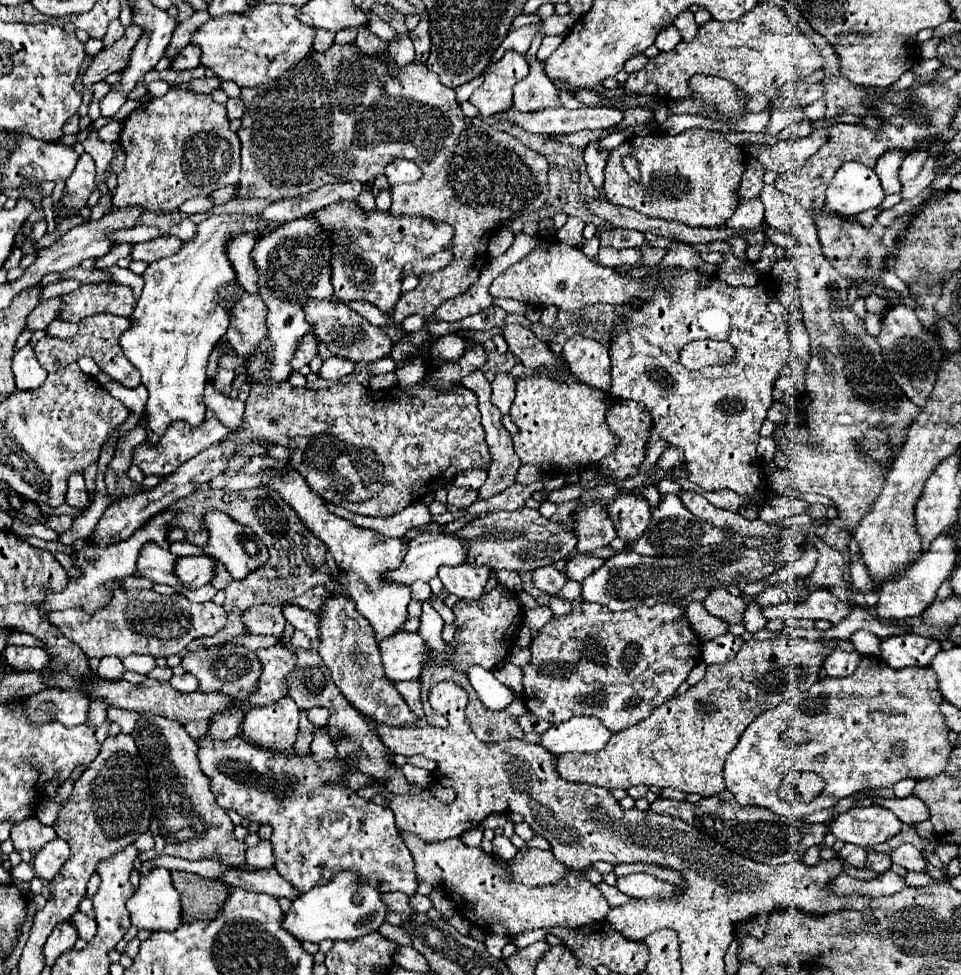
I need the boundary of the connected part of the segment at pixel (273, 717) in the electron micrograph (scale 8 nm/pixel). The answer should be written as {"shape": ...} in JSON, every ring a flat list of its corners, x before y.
{"shape":[[284,697,272,705,252,707,242,721,242,733,256,739,264,749,292,753,298,733,298,707]]}

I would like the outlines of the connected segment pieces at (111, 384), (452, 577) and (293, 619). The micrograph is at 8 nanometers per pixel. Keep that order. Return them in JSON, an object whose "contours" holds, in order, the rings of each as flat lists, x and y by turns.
{"contours":[[[100,372,95,380,114,398,126,405,132,413,132,415,128,415,128,419,120,427,116,427,118,439,124,439,136,427,136,423,140,421,140,417,144,413,144,407,146,407,146,401,148,401,148,391,146,389,128,389,104,372]],[[462,563,456,567,442,565,438,577,442,585,460,599,478,599,484,593,484,585,490,577,488,567,476,567,472,563]],[[286,605,284,607,284,617,288,623,294,625,294,629,302,631,304,635,308,635,310,639,318,639,320,637,320,631,318,631,318,615,308,611,308,609,302,609,302,607,294,607,294,605]]]}

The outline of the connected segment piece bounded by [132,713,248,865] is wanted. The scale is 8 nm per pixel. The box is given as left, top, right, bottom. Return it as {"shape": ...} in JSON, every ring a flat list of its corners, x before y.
{"shape":[[144,713,132,737,148,767,152,793,150,833,156,837,154,849,140,853,140,861,150,861,160,855,174,855,188,861,216,859,228,865,244,863,244,853,248,847,244,841,234,837,234,823,228,813,218,807,210,791,210,779,202,773,196,757,198,745,184,731,184,727,166,717]]}

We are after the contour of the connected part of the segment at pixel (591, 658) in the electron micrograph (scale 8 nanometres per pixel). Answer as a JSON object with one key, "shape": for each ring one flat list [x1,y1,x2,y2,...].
{"shape":[[574,603,572,613,550,619,530,645,532,661,524,667,524,703,530,713,550,723,568,721,574,715,594,715,612,733,646,719,656,707,668,701,700,661,702,643,692,631,684,611,674,603,636,607,614,613,596,603]]}

